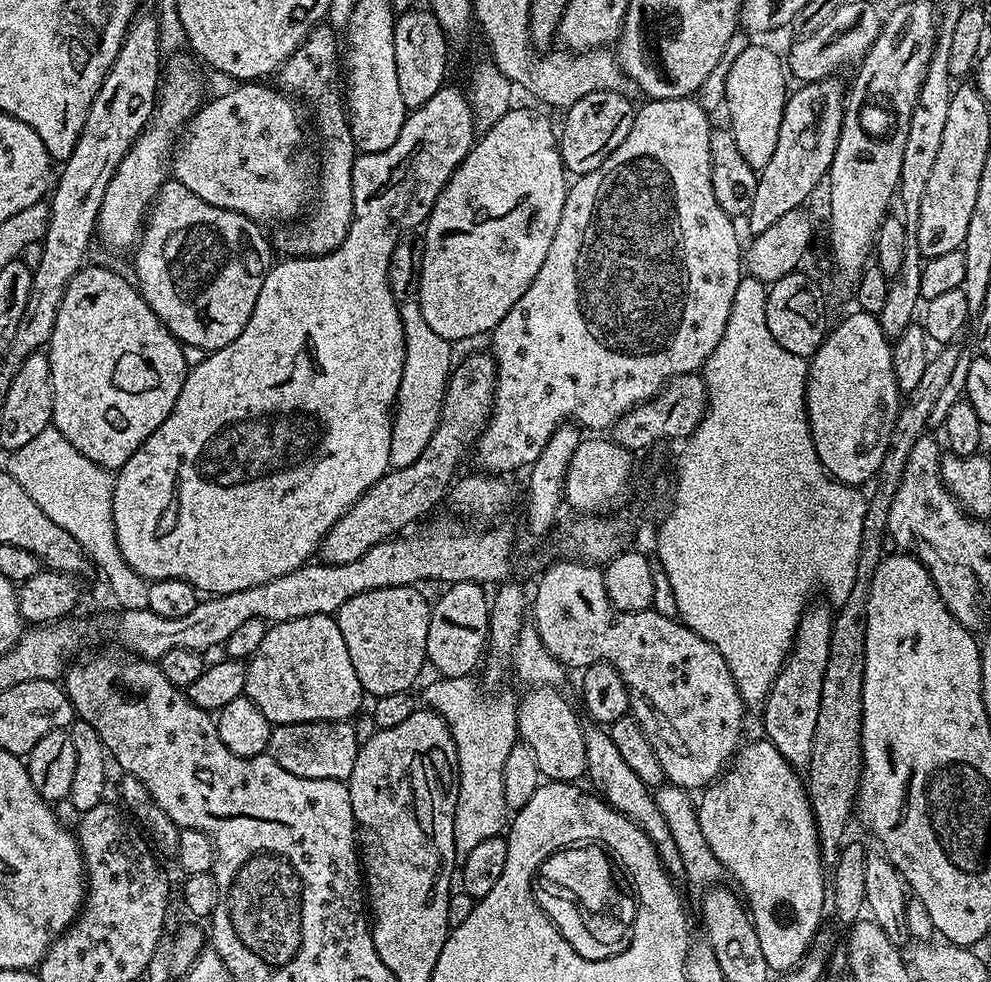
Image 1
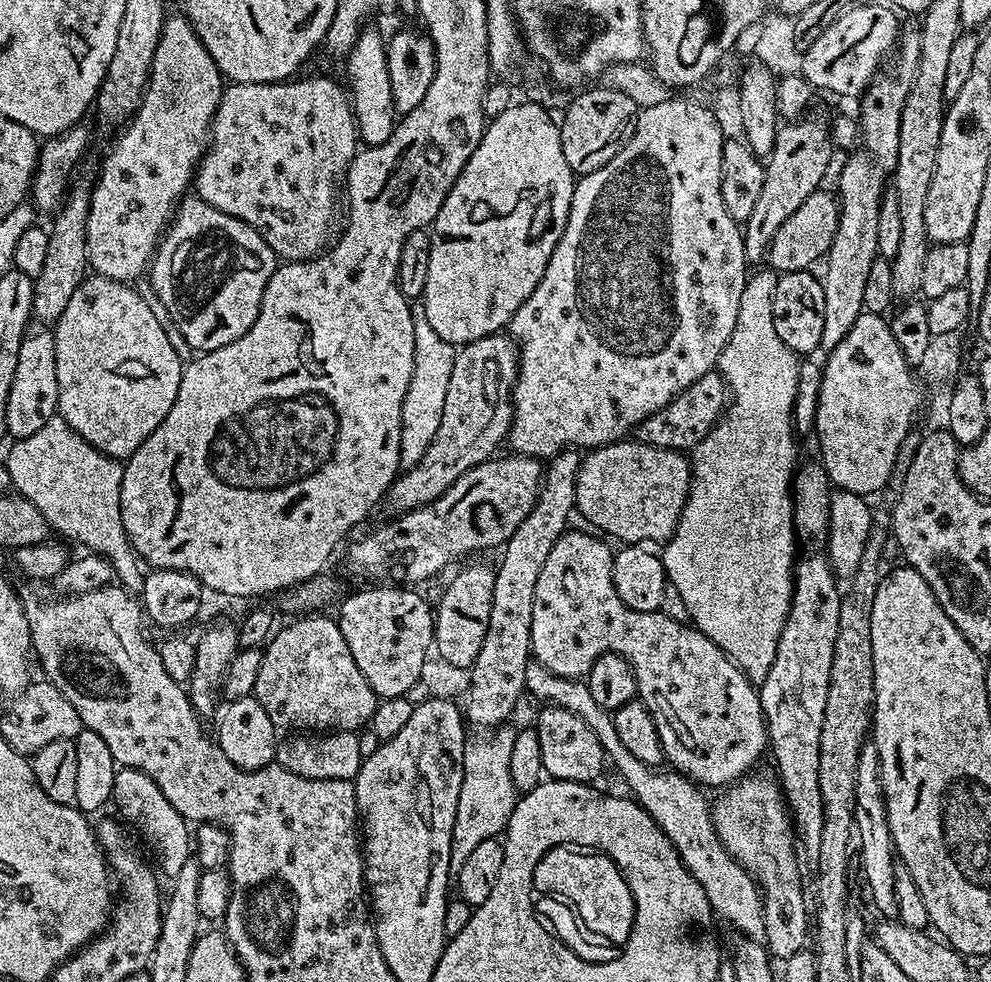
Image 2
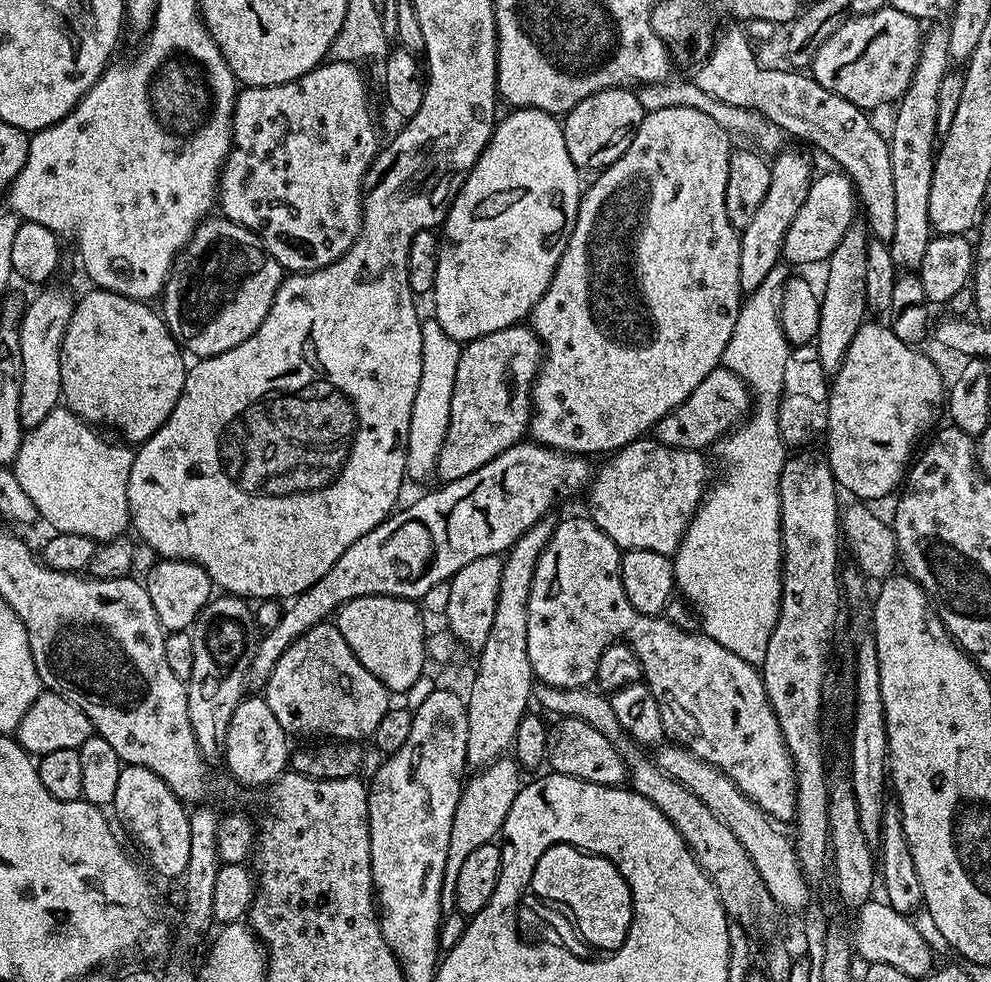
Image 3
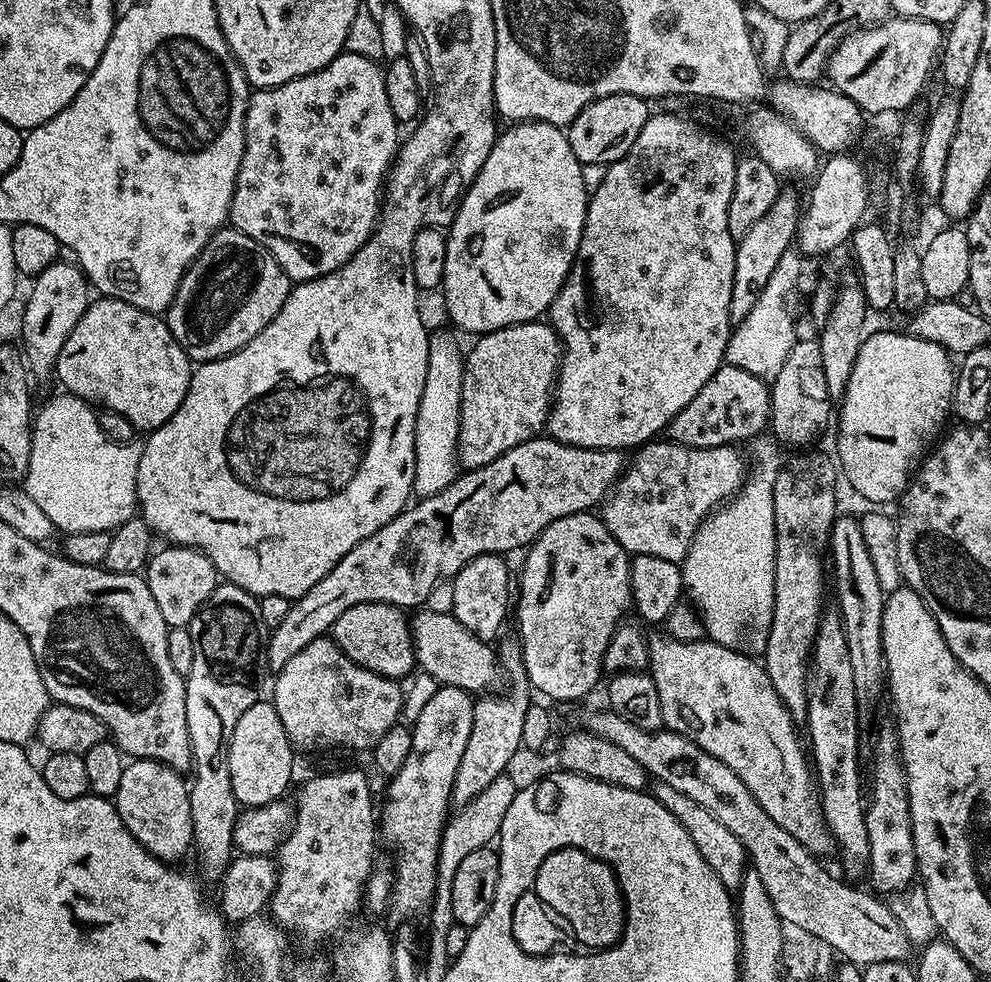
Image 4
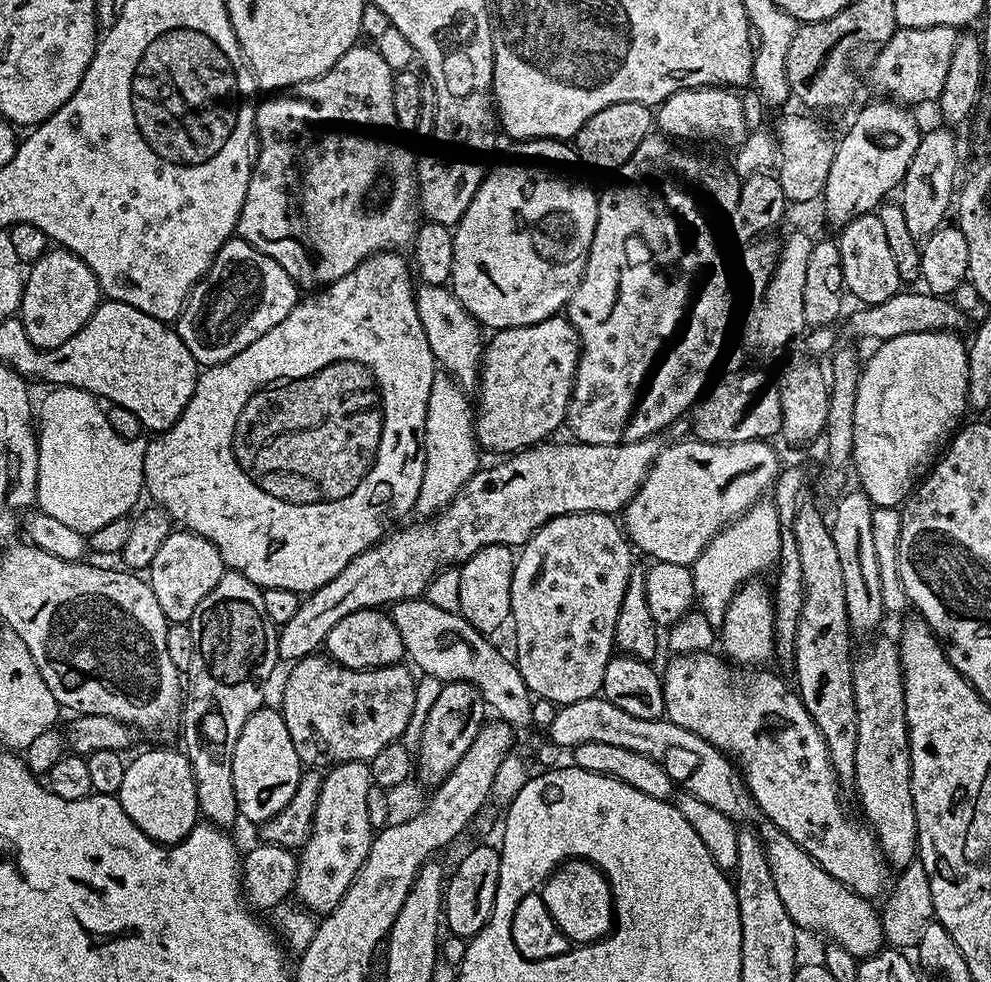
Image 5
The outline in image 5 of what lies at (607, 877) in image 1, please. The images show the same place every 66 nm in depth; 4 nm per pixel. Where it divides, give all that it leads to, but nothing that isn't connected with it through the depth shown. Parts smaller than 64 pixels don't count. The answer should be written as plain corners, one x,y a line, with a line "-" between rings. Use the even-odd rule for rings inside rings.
569,858
544,881
542,895
550,914
554,916
556,927
566,930
573,945
590,944
594,938
604,938
614,927
614,890
608,885
604,873
595,863
584,858

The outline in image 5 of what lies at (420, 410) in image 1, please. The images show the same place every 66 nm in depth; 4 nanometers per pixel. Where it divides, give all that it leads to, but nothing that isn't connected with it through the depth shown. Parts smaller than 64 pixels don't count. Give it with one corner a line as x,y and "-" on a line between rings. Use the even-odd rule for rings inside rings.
438,374
430,386
430,402
426,402
426,430
424,431
424,469
422,490
418,490
415,515
432,518
457,494
481,467
481,449
476,438
473,405
468,405
469,393
457,386
451,376

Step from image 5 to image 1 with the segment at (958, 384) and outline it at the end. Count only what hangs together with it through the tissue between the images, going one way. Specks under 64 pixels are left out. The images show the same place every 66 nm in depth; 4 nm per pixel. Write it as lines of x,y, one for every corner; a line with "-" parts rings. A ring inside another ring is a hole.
852,310
852,313
837,326
827,333
824,341
818,346
817,350
807,361
808,381
804,383
802,389
802,408
808,413
808,435
810,442
816,451
816,459
822,462
822,466
828,471
833,481
841,480
844,484
854,484
863,486
864,483
871,481
877,475
879,468
882,466
883,458
887,453
889,443
892,438
892,431
896,424
896,418
902,407
902,393
895,380
894,362
892,361
892,344
890,337
885,334
880,325
879,319
871,312
861,312

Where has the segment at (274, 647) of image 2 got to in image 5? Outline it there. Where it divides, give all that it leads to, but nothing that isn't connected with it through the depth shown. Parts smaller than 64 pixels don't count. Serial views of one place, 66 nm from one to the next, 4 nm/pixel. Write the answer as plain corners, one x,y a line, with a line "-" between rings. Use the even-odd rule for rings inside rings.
313,654
295,661
289,667
292,669
288,672
278,711
286,722
286,730
290,730
290,738
294,738
294,750
298,750
301,765
331,766
351,760
367,762
382,750
382,746
397,743
410,722
410,714
414,714
418,683
417,677
412,677
413,669
404,667
399,663
388,668
347,668
327,654

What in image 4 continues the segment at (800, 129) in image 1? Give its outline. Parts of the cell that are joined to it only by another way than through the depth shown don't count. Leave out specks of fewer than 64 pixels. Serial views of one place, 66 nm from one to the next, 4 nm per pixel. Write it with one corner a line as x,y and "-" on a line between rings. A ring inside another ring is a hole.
788,186
781,187
778,198
774,198
774,206
770,206
770,210
758,222
754,222
754,226
750,226
746,238
737,243
734,286
730,294
730,314
733,321
744,321
750,310
754,310
754,302
760,300
762,290
766,290
774,270
778,270
778,262
782,262
788,248
793,247
801,215
802,196
800,200
794,189

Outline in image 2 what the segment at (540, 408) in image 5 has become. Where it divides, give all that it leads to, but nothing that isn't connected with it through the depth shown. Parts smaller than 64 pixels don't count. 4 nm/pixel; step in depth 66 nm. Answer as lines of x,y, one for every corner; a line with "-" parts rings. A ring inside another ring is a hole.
508,334
480,336
457,351
454,371
450,373
450,386
446,390
446,402
442,405
442,426
438,426
434,442
430,442
424,457
415,466
405,468
397,475
382,501
383,507
388,507
393,517
434,502
446,494
446,490
450,490
450,486
454,486
454,482
458,482
466,470
484,464
497,455
496,447
507,441
512,425
512,388
516,384
519,366
518,345

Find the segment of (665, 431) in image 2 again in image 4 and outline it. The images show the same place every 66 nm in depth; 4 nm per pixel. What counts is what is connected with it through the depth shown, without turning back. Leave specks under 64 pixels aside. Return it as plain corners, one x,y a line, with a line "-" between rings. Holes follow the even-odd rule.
725,362
668,423
667,439
687,448
727,448
739,445
739,440
751,442
763,433
760,432
763,428
769,427
771,394
769,381
750,374
750,370

